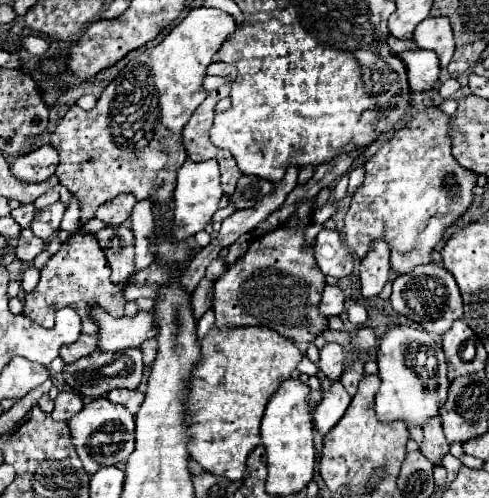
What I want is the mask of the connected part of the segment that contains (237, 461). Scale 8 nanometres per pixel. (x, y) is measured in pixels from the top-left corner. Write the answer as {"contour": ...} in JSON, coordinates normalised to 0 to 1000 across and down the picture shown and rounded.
{"contour":[[[434,657],[409,697],[417,725],[397,745],[384,801],[393,853],[384,910],[425,950],[491,966],[507,910],[532,894],[532,841],[552,793],[597,753],[622,713],[597,681],[581,681],[548,657],[487,657],[474,665]]]}

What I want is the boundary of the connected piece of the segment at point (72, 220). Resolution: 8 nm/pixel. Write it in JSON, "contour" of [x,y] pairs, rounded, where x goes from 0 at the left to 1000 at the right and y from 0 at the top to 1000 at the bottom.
{"contour":[[[143,392],[143,408],[139,408],[139,416],[135,416],[135,432],[131,432],[131,440],[127,440],[127,460],[131,464],[139,464],[139,468],[155,468],[155,460],[160,460],[160,448],[164,448],[164,420],[160,420],[160,400],[151,396],[151,392]]]}

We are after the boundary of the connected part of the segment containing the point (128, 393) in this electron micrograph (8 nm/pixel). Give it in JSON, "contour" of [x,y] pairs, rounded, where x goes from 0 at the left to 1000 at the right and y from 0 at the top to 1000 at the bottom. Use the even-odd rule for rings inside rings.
{"contour":[[[229,781],[221,789],[221,801],[229,801],[229,809],[249,809],[262,817],[262,825],[278,829],[294,801],[294,789],[286,789],[278,781]]]}

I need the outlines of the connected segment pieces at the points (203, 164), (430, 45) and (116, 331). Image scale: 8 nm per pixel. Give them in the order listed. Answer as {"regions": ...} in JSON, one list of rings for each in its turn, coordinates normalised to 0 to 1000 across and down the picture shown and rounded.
{"regions":[[[[380,319],[380,327],[364,339],[364,359],[356,376],[356,464],[352,464],[356,476],[372,484],[413,464],[429,448],[438,424],[446,420],[450,396],[454,396],[454,376],[450,376],[446,323],[425,319],[401,327],[393,319]]],[[[875,34],[867,38],[851,62],[847,62],[847,82],[855,86],[859,98],[879,98],[896,110],[904,143],[912,143],[924,110],[928,110],[928,74],[924,74],[924,54],[916,34]]],[[[204,612],[180,616],[184,641],[200,657],[200,705],[237,709],[262,697],[286,697],[299,681],[315,677],[311,661],[311,629],[290,624],[274,641],[266,637],[229,637]]]]}

